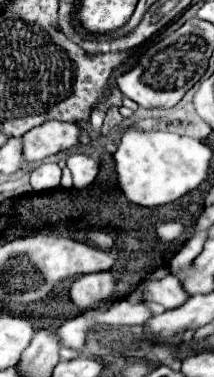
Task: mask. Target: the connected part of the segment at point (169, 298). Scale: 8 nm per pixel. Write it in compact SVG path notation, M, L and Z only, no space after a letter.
M168 274L166 278L156 280L156 282L148 282L144 286L144 296L148 302L158 302L166 310L178 308L180 304L184 304L188 300L188 294L184 292L180 278L174 274Z

